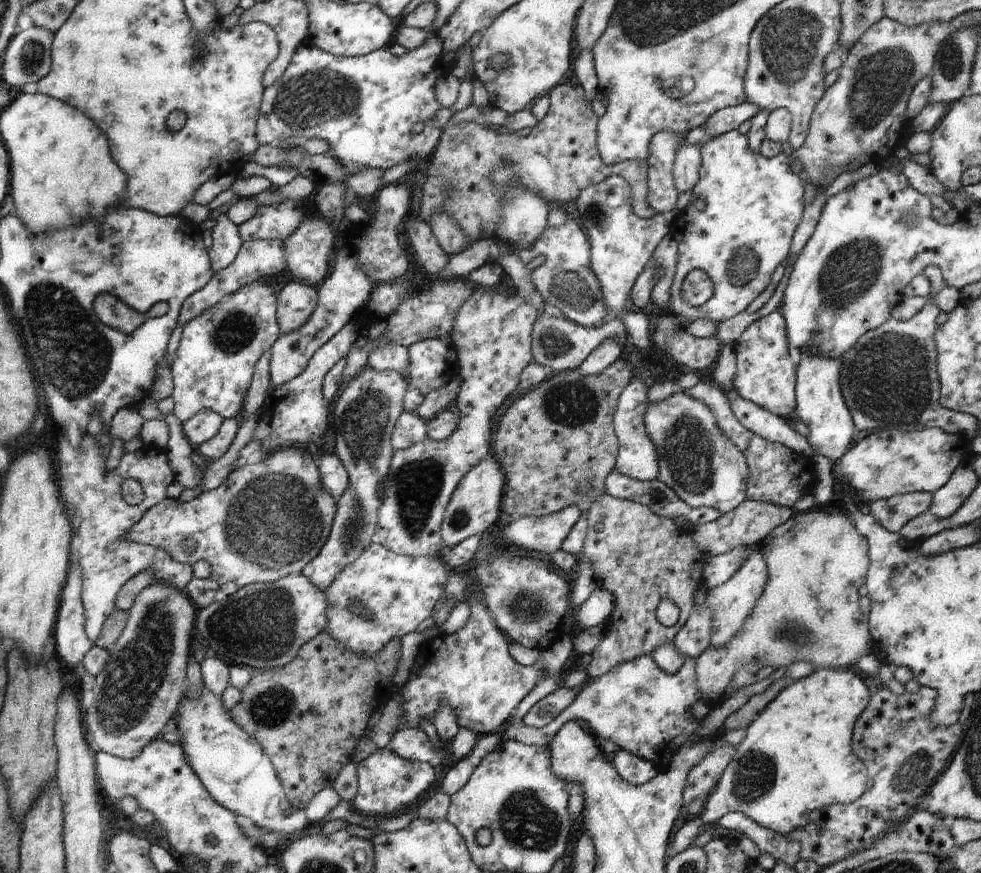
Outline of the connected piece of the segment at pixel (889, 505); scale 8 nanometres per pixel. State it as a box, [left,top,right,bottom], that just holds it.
[869,491,932,533]

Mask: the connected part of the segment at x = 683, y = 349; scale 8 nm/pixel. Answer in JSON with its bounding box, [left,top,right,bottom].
[653,313,722,373]

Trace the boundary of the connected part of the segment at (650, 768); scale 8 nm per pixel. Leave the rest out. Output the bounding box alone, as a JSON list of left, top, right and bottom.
[612,749,660,786]

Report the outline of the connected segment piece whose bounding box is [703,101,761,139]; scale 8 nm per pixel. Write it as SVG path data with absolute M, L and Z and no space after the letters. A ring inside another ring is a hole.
M748 101L735 107L720 109L709 116L703 124L706 137L713 139L721 134L736 131L742 122L755 117L760 109L756 103L749 103Z

